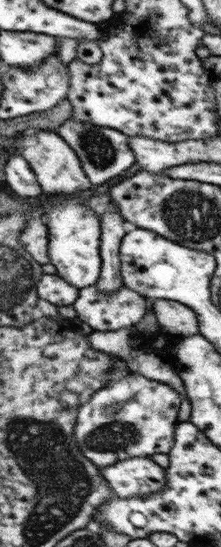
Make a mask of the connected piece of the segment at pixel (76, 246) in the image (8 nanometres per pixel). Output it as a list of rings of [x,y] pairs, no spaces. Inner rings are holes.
[[[81,198],[68,200],[47,200],[41,205],[46,208],[49,229],[48,255],[50,264],[57,269],[56,275],[75,288],[87,288],[98,281],[102,270],[100,255],[101,227],[96,212],[92,211]]]

